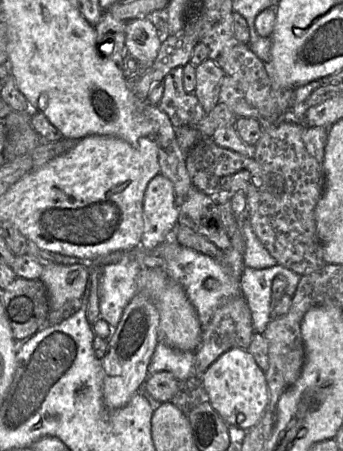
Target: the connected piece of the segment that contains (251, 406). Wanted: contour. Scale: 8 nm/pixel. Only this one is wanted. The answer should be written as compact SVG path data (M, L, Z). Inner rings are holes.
M231 348L224 352L201 375L201 380L209 396L209 403L228 425L234 425L247 431L261 420L269 402L268 387L265 372L257 365L248 350Z

